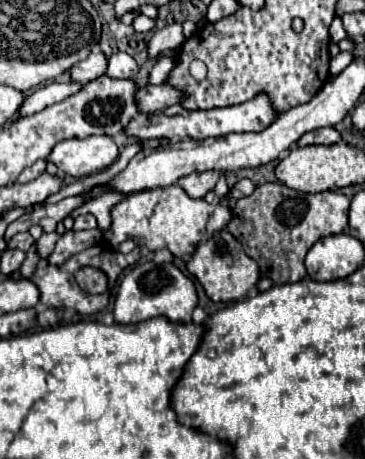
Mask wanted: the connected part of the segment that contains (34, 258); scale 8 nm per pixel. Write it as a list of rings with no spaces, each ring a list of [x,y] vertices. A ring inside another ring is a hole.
[[[32,247],[32,249],[28,251],[26,261],[20,265],[20,273],[22,273],[24,277],[30,277],[30,273],[34,273],[34,269],[36,269],[36,263],[38,263],[38,255],[36,255],[36,247]]]

